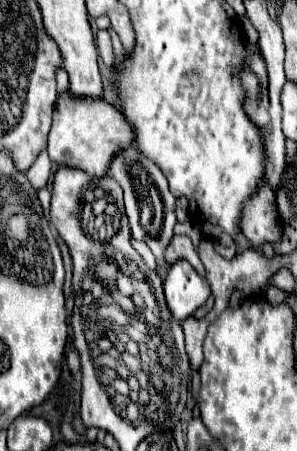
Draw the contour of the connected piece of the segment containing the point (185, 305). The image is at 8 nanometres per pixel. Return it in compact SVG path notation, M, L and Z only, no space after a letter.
M177 261L169 267L163 287L167 305L177 321L193 315L195 309L201 307L211 295L209 283L199 277L199 273L187 261Z

